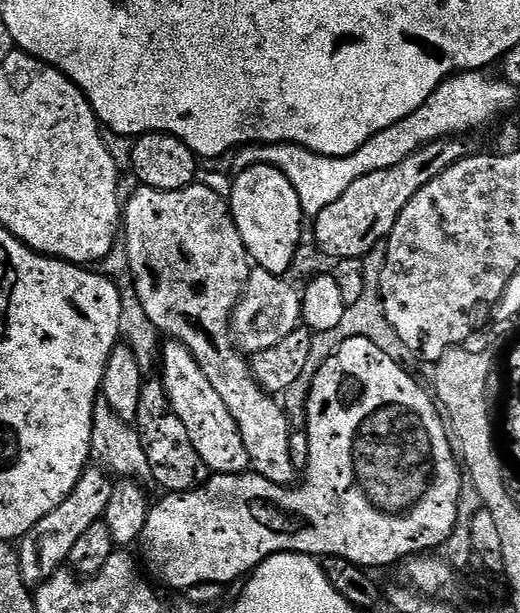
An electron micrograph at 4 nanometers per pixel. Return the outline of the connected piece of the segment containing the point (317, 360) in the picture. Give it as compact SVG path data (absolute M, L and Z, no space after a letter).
M382 239L374 245L374 249L367 252L362 258L365 290L362 298L358 302L345 307L342 319L338 322L338 326L333 326L330 330L322 330L313 335L310 342L310 354L306 361L306 366L302 369L302 378L295 380L282 393L282 407L288 426L292 432L303 432L308 427L308 395L312 389L312 380L318 374L318 370L326 362L326 358L330 358L336 352L338 346L342 346L342 342L346 342L350 338L358 338L364 336L370 342L374 342L374 346L378 346L378 350L382 350L382 354L390 354L390 358L394 358L394 362L398 362L403 368L412 370L417 367L418 361L415 354L410 350L406 350L406 342L402 342L402 338L398 338L398 330L394 330L394 326L390 326L390 322L386 322L386 314L382 306L382 298L380 297L381 272L382 266L386 262L386 253L389 249L387 239Z

